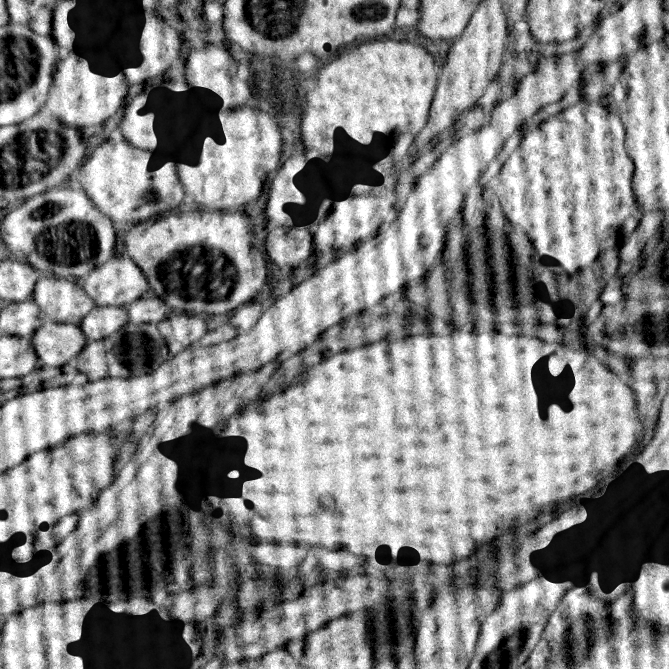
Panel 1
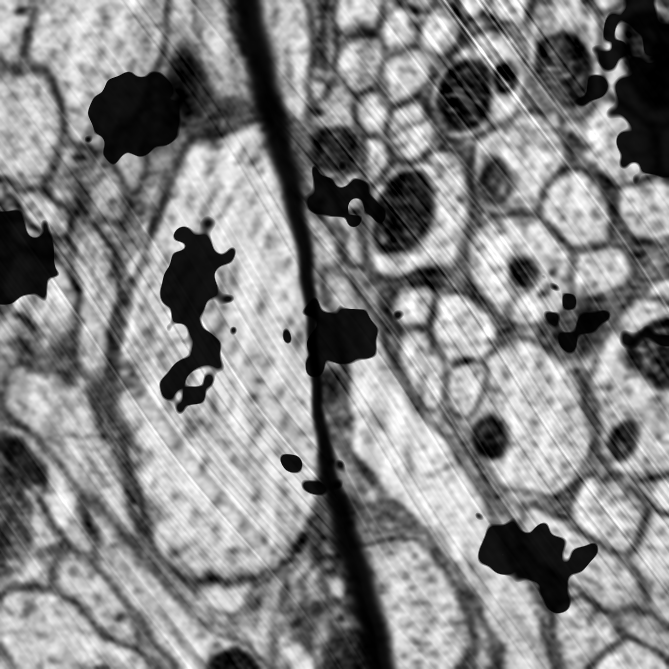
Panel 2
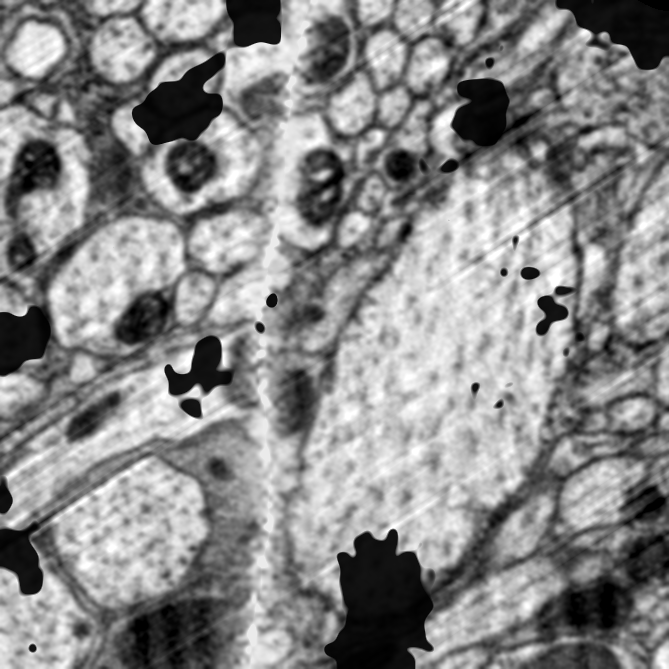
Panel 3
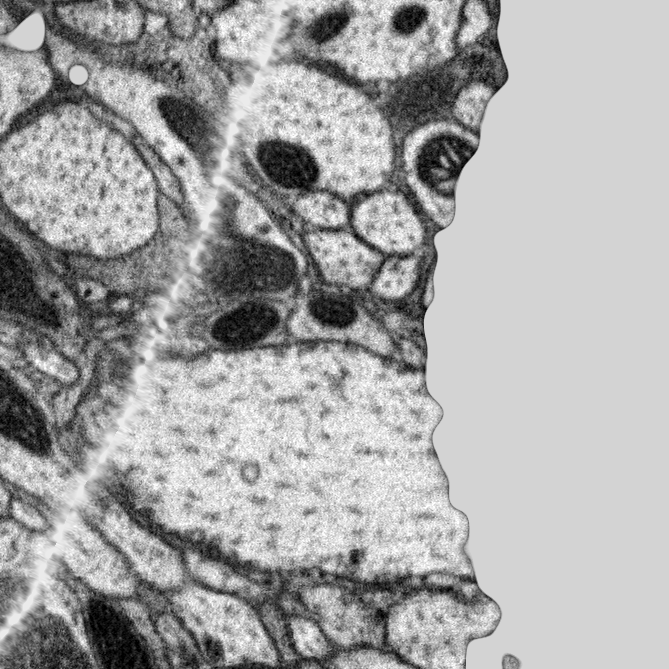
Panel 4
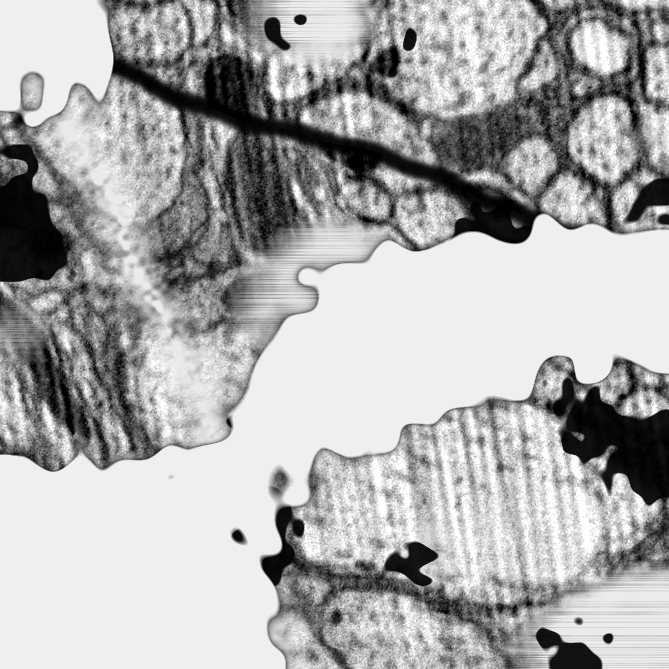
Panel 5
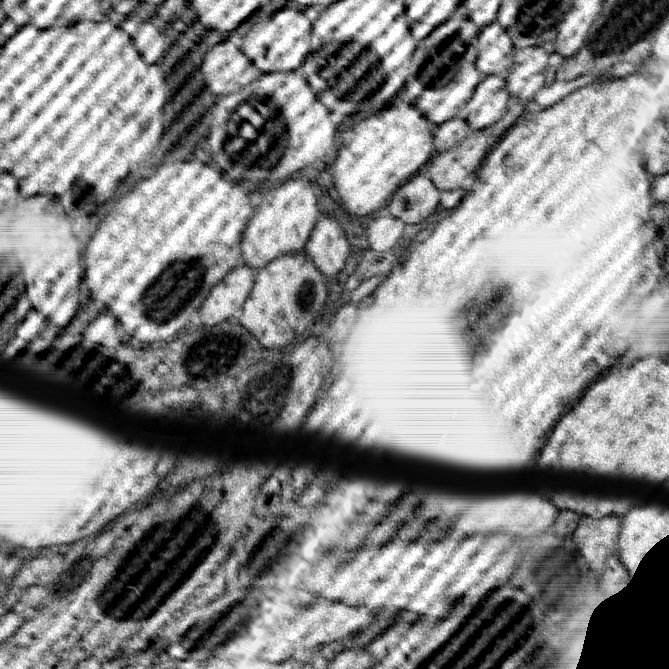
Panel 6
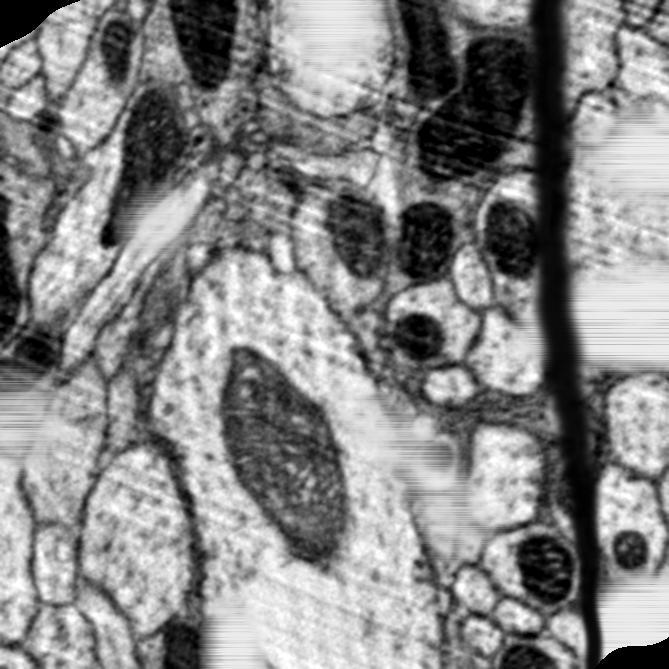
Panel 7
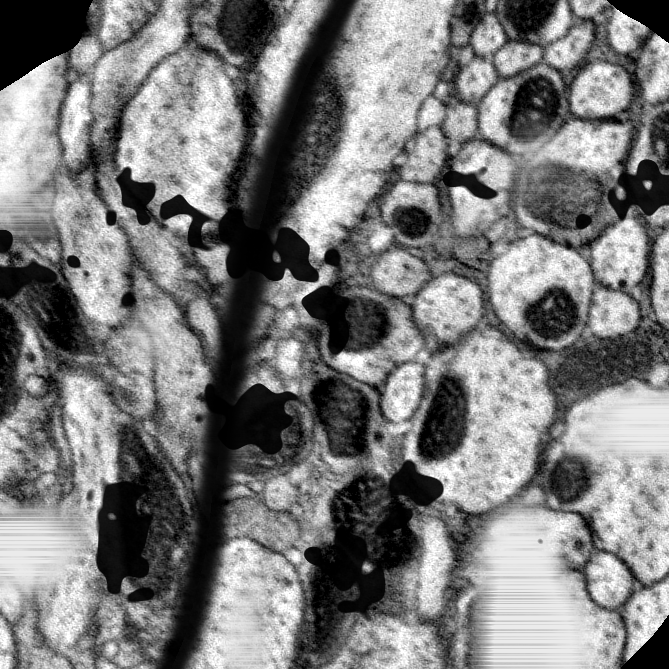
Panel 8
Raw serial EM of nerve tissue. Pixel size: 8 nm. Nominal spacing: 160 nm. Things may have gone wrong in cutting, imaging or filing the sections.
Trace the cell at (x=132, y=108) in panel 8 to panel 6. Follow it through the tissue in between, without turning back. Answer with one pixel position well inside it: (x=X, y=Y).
(x=623, y=441)

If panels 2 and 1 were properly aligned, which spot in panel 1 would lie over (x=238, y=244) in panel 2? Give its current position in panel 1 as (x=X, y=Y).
(x=279, y=468)

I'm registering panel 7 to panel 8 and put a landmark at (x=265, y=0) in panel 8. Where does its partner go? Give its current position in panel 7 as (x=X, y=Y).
(x=197, y=664)

